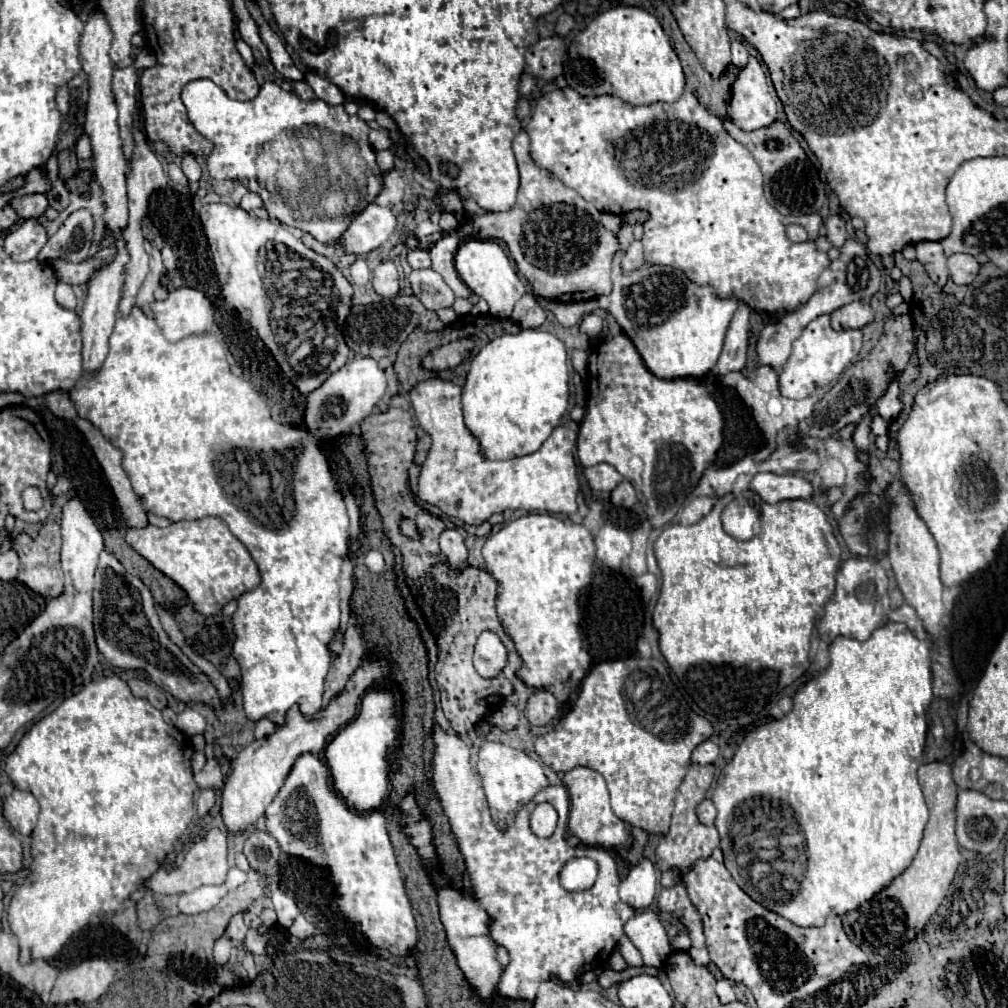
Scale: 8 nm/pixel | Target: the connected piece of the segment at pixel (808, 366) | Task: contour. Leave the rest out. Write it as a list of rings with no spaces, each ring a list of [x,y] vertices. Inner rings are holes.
[[[820,316],[820,318],[812,320],[806,326],[804,334],[800,338],[796,338],[796,342],[792,342],[792,354],[780,372],[782,396],[792,398],[792,400],[800,400],[820,388],[826,388],[858,356],[860,346],[862,346],[862,332],[860,330],[836,332],[836,330],[832,330],[828,316]]]

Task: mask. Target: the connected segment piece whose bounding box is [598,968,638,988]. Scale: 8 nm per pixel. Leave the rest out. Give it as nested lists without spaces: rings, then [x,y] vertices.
[[[604,968],[602,976],[598,978],[598,984],[600,984],[602,988],[610,988],[610,986],[616,986],[616,984],[628,980],[628,978],[634,976],[634,974],[638,974],[636,968],[626,968],[624,972],[614,972],[614,970],[610,970],[610,968]]]

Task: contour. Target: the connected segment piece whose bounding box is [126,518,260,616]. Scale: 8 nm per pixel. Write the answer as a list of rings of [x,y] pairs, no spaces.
[[[220,518],[180,520],[166,528],[152,524],[144,528],[130,528],[126,542],[162,574],[184,588],[194,610],[200,610],[200,614],[214,616],[228,600],[240,598],[244,592],[250,592],[260,584],[258,566],[250,552],[236,536],[232,536]]]

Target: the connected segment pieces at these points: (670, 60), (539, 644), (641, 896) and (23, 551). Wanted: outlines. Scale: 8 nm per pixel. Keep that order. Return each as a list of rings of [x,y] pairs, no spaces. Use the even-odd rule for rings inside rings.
[[[619,5],[596,16],[570,42],[572,58],[592,58],[600,78],[608,82],[608,94],[640,106],[652,102],[676,102],[684,92],[684,72],[680,60],[670,46],[660,22],[646,10]]]
[[[528,514],[516,518],[502,526],[498,532],[490,534],[482,556],[486,562],[486,570],[494,576],[498,586],[498,618],[512,638],[516,652],[522,658],[522,666],[518,670],[518,678],[534,688],[548,690],[562,704],[570,696],[574,688],[578,688],[590,670],[590,654],[582,648],[580,630],[580,604],[578,596],[584,586],[592,580],[592,564],[594,564],[594,540],[592,534],[582,524],[572,524],[550,514]]]
[[[642,858],[620,884],[622,902],[636,910],[648,908],[656,897],[657,878],[655,865],[648,858]]]
[[[48,522],[42,526],[36,538],[30,538],[28,534],[18,534],[12,540],[12,548],[20,556],[20,572],[16,576],[18,582],[24,582],[30,590],[36,594],[42,594],[44,598],[56,598],[64,592],[64,574],[60,568],[60,526],[56,522]]]

